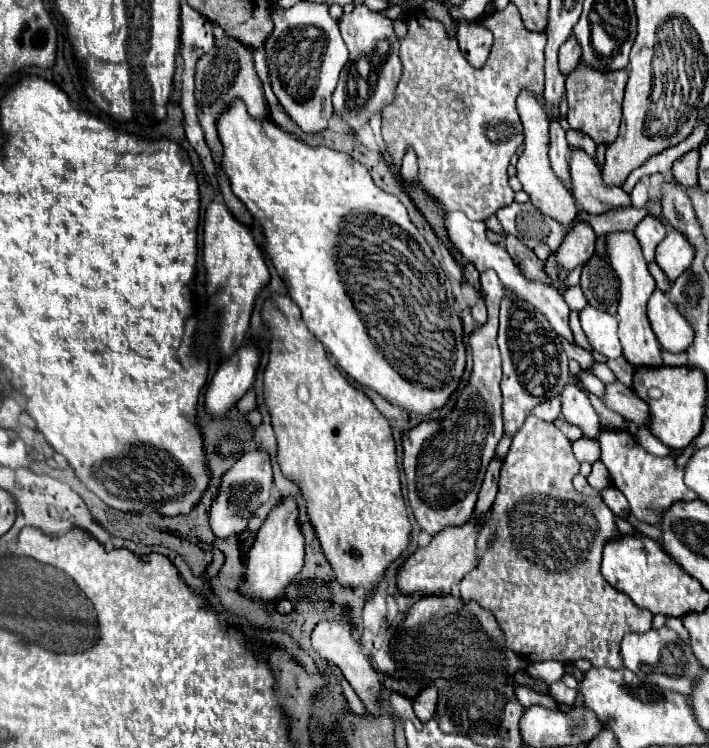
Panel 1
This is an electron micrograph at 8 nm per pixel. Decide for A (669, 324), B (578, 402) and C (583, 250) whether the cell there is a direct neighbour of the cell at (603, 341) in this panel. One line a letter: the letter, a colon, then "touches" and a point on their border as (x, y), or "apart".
A: apart
B: apart
C: apart

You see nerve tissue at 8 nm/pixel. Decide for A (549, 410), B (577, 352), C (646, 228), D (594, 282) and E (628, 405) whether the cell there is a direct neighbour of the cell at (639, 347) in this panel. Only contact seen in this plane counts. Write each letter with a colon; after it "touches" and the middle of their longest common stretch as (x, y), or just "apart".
A: apart
B: apart
C: touches (640, 246)
D: touches (618, 283)
E: apart

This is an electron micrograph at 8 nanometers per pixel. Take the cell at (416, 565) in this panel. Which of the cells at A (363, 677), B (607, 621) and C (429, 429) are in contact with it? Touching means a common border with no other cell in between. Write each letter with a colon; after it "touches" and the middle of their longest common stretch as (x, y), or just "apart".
A: apart
B: touches (475, 553)
C: touches (453, 526)

